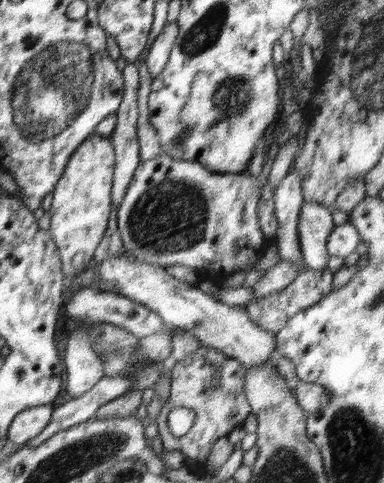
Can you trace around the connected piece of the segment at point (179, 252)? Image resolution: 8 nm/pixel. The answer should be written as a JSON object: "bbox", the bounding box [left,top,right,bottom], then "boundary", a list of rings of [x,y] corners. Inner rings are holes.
{"bbox":[117,153,270,275],"boundary":[[[163,153],[139,163],[117,212],[118,230],[125,250],[139,261],[155,263],[163,268],[173,265],[201,268],[219,262],[227,275],[241,270],[251,272],[262,260],[270,242],[261,231],[257,213],[263,184],[268,182],[269,167],[268,163],[264,164],[257,176],[247,171],[214,173],[199,162],[175,159]]]}

